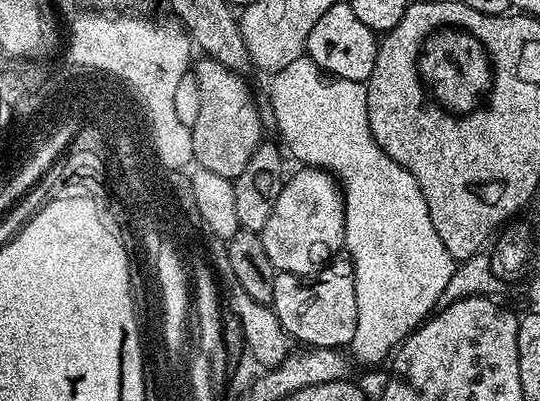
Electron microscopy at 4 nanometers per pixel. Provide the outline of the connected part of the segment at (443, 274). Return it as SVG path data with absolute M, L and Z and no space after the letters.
M303 56L292 60L288 68L284 68L279 74L273 75L270 86L270 106L274 109L274 122L278 125L278 134L286 141L285 149L295 154L299 158L299 163L305 164L310 168L319 170L329 170L333 173L335 179L340 180L342 187L342 196L346 204L346 240L344 243L345 253L354 264L354 283L356 284L356 336L350 341L349 349L354 350L353 357L359 358L362 362L382 362L391 357L397 351L398 347L406 341L409 334L414 333L423 322L432 314L440 300L440 292L444 292L444 287L448 285L448 280L452 280L456 260L444 248L440 236L436 236L436 228L432 224L432 216L428 216L428 204L424 200L424 192L420 184L392 156L388 156L376 144L372 136L372 128L368 124L368 100L366 99L366 88L363 83L344 80L343 78L330 78L323 71L318 69L317 64L308 56Z

